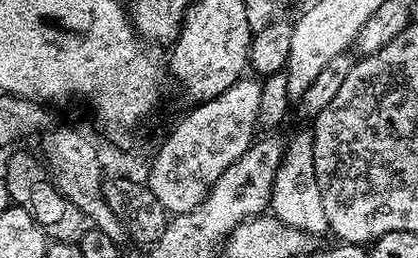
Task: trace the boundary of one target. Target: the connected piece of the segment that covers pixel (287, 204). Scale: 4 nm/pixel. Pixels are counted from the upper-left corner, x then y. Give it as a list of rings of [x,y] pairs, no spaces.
[[[304,129],[288,137],[280,168],[275,173],[272,199],[269,205],[271,214],[290,226],[296,226],[307,233],[323,236],[329,232],[329,220],[322,202],[321,185],[314,171],[313,137]]]

